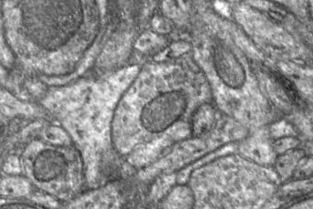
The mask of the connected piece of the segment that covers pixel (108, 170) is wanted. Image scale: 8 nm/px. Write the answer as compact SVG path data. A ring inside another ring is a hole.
M128 62L111 72L89 73L67 85L48 87L45 96L38 101L49 112L52 121L66 130L79 151L86 190L97 189L122 172L124 158L113 146L112 120L118 102L141 68L141 63Z

